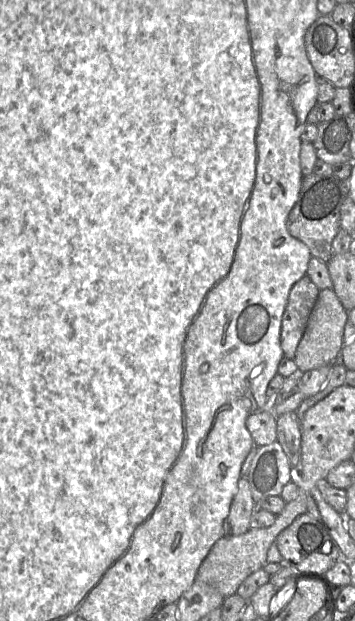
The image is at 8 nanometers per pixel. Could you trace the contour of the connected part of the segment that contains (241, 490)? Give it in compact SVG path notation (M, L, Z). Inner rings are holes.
M247 476L238 481L238 492L234 496L230 512L224 520L224 535L240 535L247 532L251 526L251 517L257 508L254 502Z

